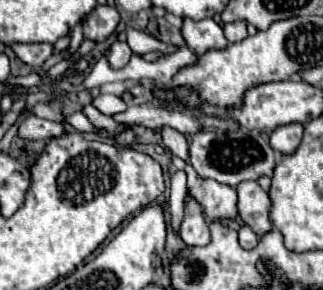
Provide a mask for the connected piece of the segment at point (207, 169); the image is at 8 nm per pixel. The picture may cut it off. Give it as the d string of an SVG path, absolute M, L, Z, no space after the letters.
M222 129L216 131L200 131L192 135L190 147L190 165L196 169L200 179L214 179L218 183L236 187L238 183L246 179L258 179L260 175L272 175L276 165L276 153L270 147L270 143L262 137L260 131L248 131L246 137L232 137Z

